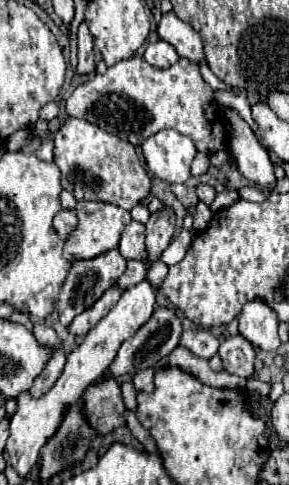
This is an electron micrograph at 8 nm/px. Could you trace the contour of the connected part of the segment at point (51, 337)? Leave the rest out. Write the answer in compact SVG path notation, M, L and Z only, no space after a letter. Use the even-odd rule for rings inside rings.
M34 324L34 338L38 340L38 344L48 348L52 348L58 342L58 334L52 328L48 330L46 324Z

